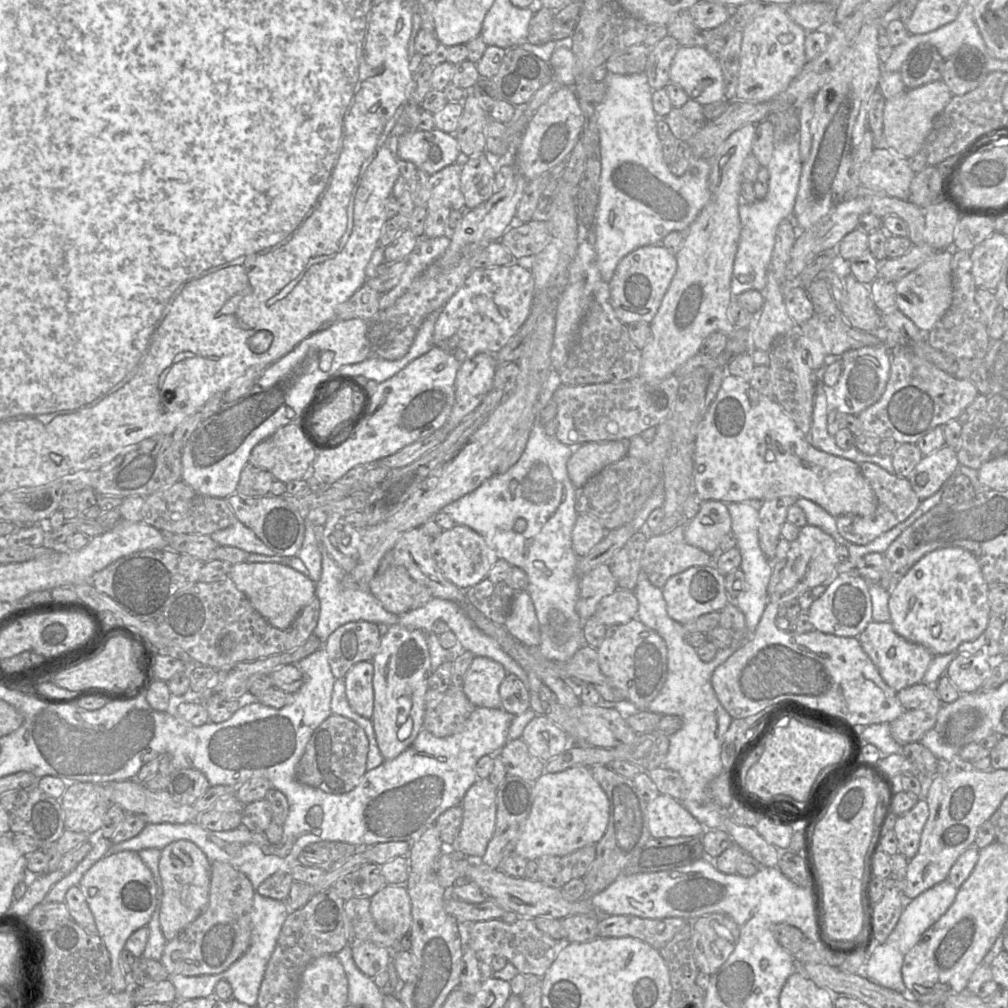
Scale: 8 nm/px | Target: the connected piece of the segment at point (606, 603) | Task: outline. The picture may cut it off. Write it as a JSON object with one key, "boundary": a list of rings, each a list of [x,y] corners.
{"boundary":[[[617,589],[600,600],[593,616],[609,627],[632,621],[636,618],[637,611],[638,600],[634,592]]]}

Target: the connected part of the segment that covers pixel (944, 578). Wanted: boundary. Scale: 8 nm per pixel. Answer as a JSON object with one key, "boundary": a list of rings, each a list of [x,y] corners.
{"boundary":[[[959,547],[937,549],[914,564],[891,591],[890,622],[907,641],[926,647],[934,656],[947,654],[986,630],[991,616],[989,590],[978,561],[969,551]]]}

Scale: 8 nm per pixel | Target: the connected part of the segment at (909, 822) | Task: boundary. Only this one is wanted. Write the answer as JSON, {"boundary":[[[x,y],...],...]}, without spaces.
{"boundary":[[[920,799],[911,810],[896,820],[893,831],[898,840],[898,853],[908,860],[918,852],[922,831],[928,817],[928,803],[925,799]]]}

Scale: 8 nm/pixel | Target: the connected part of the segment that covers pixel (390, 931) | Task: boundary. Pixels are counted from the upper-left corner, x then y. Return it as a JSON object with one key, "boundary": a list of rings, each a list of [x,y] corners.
{"boundary":[[[385,885],[370,897],[374,922],[393,939],[409,934],[412,925],[411,902],[404,885]]]}

